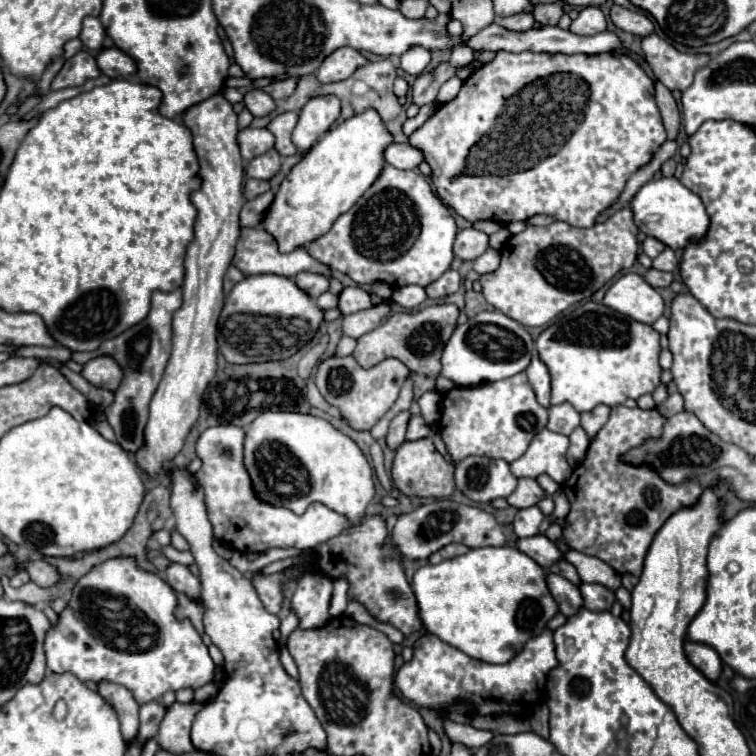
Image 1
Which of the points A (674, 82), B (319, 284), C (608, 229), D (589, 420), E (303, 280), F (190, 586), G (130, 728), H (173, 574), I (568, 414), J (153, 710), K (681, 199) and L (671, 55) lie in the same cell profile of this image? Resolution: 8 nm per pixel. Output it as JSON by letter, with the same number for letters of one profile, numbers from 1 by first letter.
{"A":1,"B":2,"C":3,"D":4,"E":2,"F":5,"G":6,"H":5,"I":7,"J":8,"K":9,"L":1}

